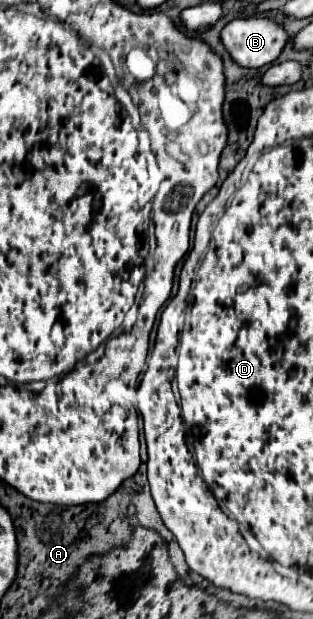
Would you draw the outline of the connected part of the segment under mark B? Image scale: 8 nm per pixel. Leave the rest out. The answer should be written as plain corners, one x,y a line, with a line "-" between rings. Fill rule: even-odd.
234,18
222,30
230,56
244,68
272,64
288,42
288,32
272,18

